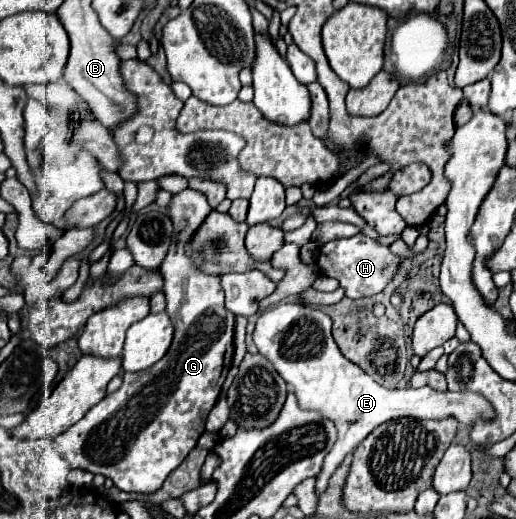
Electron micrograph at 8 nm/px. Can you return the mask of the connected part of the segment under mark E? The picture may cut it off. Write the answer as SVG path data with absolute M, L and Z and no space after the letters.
M277 304L265 310L253 332L253 342L261 356L265 356L281 378L291 386L297 396L297 404L303 410L315 410L323 418L331 420L337 428L337 442L323 460L323 468L317 474L315 494L321 496L333 472L343 464L345 456L357 448L379 424L401 416L413 416L419 420L441 420L455 416L459 422L471 426L477 416L491 418L489 402L471 392L437 392L429 386L423 388L385 388L377 384L361 366L347 360L337 348L331 336L331 318L319 310L301 304Z

